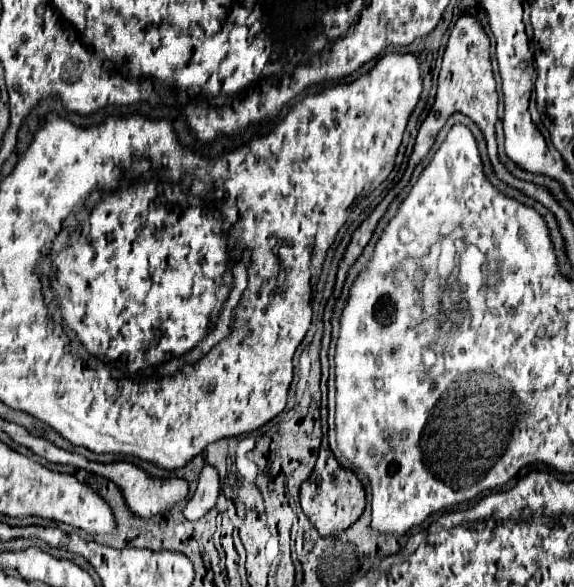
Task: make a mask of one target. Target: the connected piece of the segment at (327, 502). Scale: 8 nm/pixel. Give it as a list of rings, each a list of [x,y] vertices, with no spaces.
[[[317,459],[315,473],[301,485],[301,509],[321,537],[335,537],[351,527],[365,509],[365,491],[355,473],[339,467],[335,459]]]

